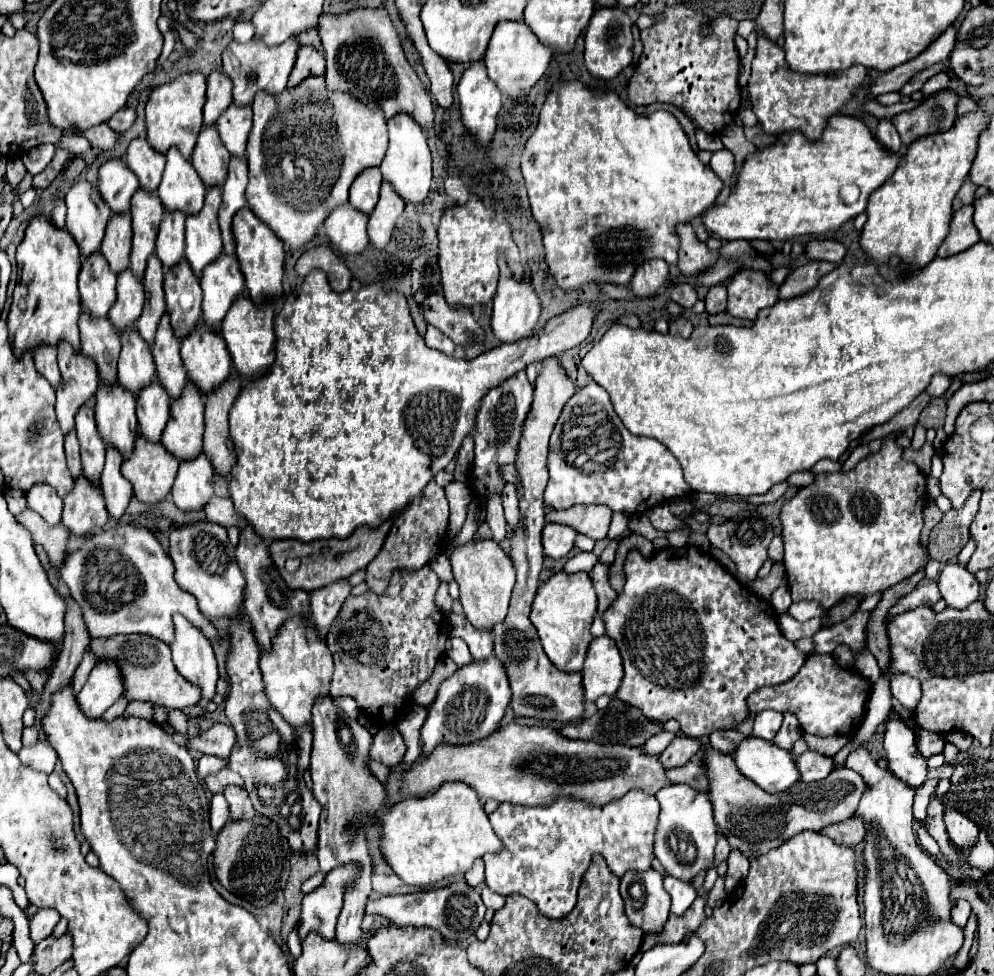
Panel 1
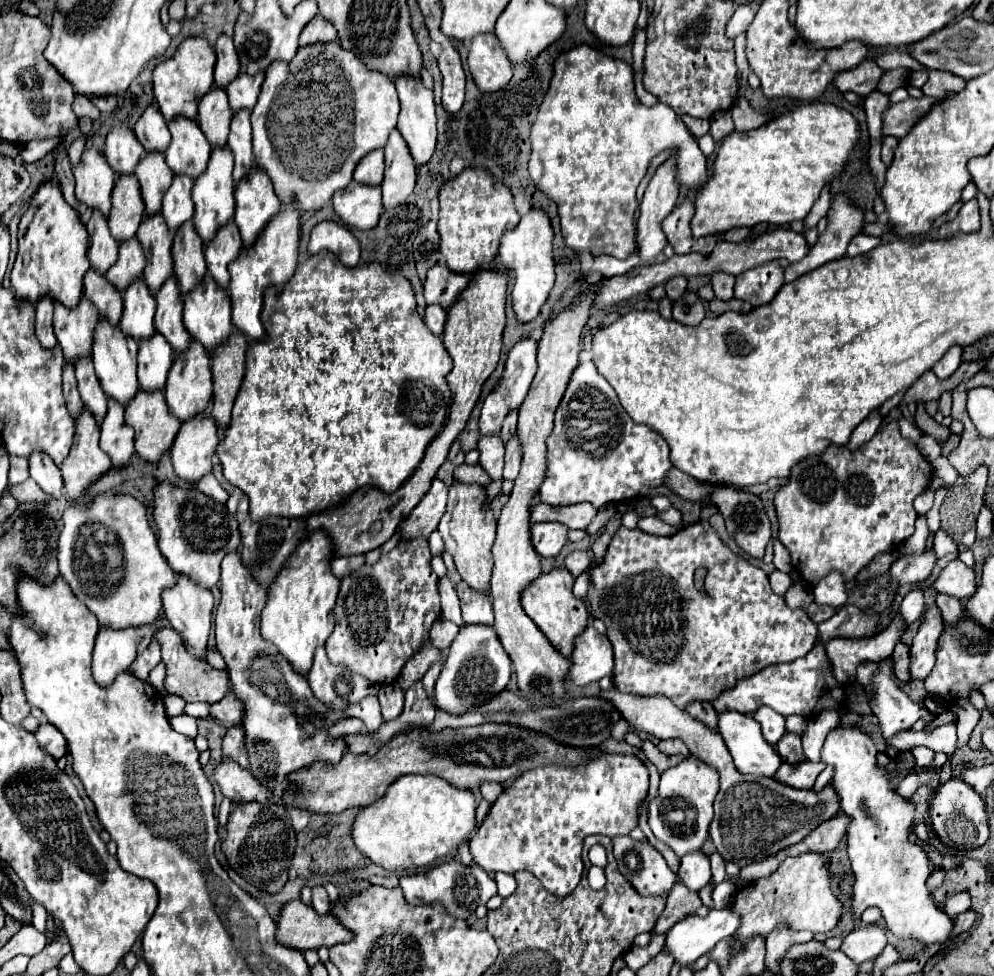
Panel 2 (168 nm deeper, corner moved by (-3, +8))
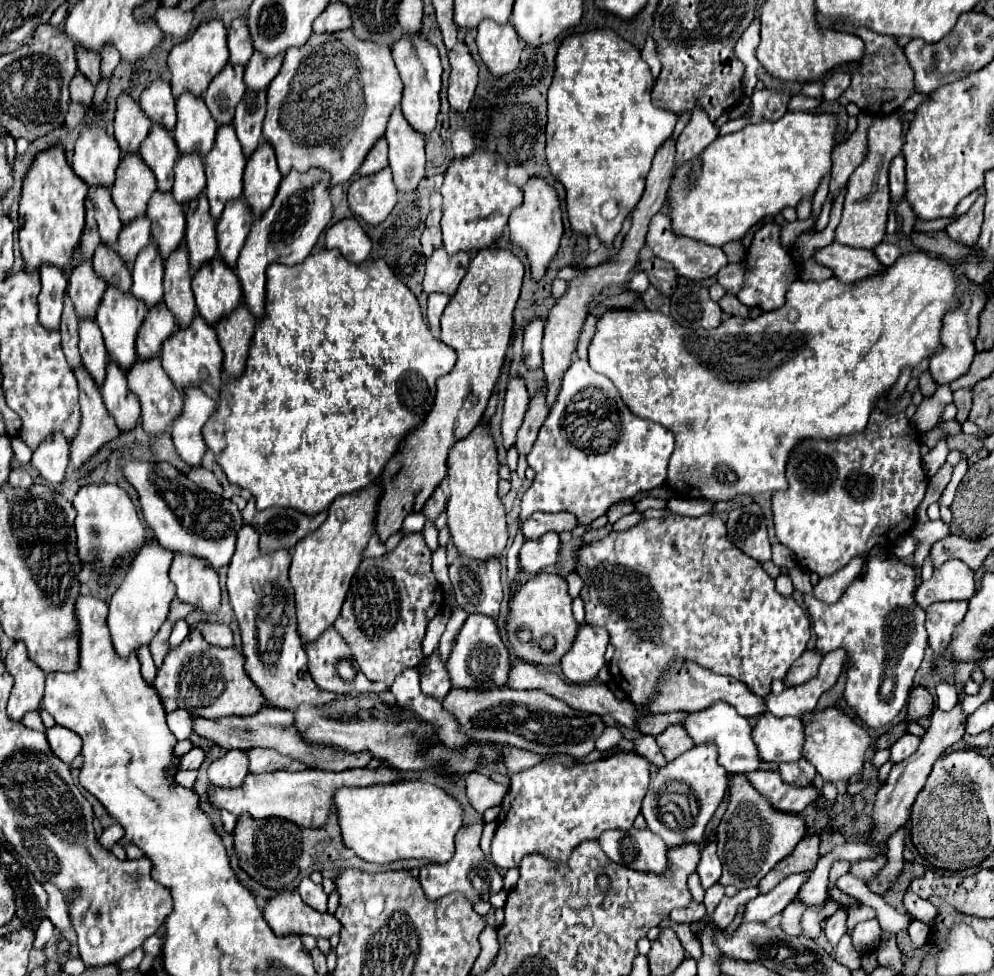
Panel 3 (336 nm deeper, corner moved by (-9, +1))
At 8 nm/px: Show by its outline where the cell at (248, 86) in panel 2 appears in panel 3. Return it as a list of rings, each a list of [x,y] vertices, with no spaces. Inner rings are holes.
[[[254,51],[250,61],[246,63],[244,81],[248,89],[266,89],[270,81],[278,75],[284,61],[284,53],[276,57],[264,57],[260,51]]]

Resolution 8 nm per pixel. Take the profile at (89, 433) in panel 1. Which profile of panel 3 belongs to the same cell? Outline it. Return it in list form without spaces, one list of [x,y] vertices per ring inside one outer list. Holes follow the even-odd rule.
[[[96,319],[80,321],[80,355],[82,355],[82,365],[94,375],[94,381],[98,385],[104,383],[104,367],[108,353]]]

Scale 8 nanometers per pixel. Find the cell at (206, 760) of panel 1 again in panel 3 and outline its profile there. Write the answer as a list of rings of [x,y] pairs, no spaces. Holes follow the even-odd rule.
[[[192,747],[186,755],[182,755],[180,757],[180,761],[178,761],[178,767],[180,769],[198,769],[200,767],[200,763],[204,761],[204,751],[200,749],[200,747]]]

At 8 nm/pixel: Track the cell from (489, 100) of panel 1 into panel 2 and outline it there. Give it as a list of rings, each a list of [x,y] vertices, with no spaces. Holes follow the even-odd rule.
[[[494,34],[476,36],[468,52],[468,70],[480,92],[492,94],[502,90],[512,78],[512,64],[502,56]]]

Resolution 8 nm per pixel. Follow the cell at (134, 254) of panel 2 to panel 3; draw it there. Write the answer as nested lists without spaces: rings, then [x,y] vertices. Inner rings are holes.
[[[144,213],[122,227],[116,241],[116,251],[128,265],[132,265],[140,249],[146,247],[148,243],[150,243],[150,219]]]

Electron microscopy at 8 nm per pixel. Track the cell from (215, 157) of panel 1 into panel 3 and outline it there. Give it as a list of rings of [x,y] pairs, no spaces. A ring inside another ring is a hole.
[[[226,63],[226,67],[212,79],[208,91],[204,93],[204,101],[218,125],[232,123],[234,109],[246,91],[244,85],[244,67]]]

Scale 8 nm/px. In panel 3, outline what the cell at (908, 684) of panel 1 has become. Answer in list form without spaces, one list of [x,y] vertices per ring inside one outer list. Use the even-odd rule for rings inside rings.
[[[948,601],[948,603],[934,603],[926,609],[926,629],[930,635],[930,649],[934,651],[936,659],[940,651],[948,647],[948,639],[952,639],[952,631],[956,623],[960,623],[966,615],[968,601]]]

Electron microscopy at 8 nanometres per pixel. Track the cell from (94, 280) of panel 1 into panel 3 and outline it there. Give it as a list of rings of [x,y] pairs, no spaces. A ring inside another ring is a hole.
[[[90,187],[88,197],[94,203],[96,223],[100,229],[100,237],[104,245],[114,245],[118,239],[118,233],[122,229],[122,221],[118,217],[118,209],[110,197],[110,187]]]

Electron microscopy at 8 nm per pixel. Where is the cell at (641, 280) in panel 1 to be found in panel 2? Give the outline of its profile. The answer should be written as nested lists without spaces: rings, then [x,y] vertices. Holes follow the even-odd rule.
[[[666,160],[654,172],[654,176],[652,176],[652,180],[650,180],[650,184],[648,184],[648,188],[644,192],[644,198],[640,202],[640,216],[638,216],[638,226],[636,226],[636,230],[638,230],[638,258],[640,258],[640,264],[656,262],[656,258],[662,256],[662,250],[668,244],[668,238],[662,232],[662,222],[674,210],[676,200],[678,200],[678,184],[674,180],[674,160]]]

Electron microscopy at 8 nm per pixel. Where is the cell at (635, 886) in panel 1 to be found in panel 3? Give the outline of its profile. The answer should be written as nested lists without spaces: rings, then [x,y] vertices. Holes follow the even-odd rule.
[[[628,829],[628,831],[604,831],[600,837],[604,853],[626,867],[638,871],[664,871],[666,867],[666,843],[650,829]]]

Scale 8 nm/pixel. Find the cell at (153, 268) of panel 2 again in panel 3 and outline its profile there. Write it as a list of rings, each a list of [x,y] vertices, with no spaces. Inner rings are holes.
[[[156,191],[148,201],[148,217],[152,219],[152,239],[160,247],[160,255],[168,255],[178,249],[184,239],[184,205],[176,203],[172,191]]]

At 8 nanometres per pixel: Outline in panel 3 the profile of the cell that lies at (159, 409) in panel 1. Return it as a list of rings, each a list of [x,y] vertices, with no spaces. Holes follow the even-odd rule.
[[[164,303],[152,307],[146,313],[144,323],[140,325],[140,331],[138,331],[138,337],[136,337],[138,355],[142,359],[150,359],[150,357],[158,355],[164,339],[168,339],[168,335],[172,335],[176,331],[176,327],[178,327],[176,319]]]

